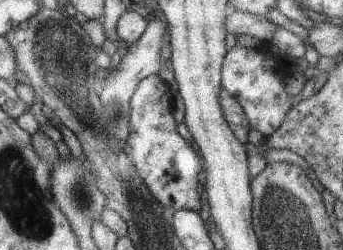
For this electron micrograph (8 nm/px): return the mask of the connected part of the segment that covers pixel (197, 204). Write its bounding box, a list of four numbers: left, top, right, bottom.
[125,74,206,212]

